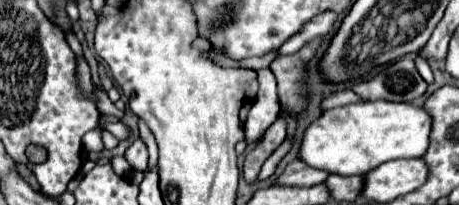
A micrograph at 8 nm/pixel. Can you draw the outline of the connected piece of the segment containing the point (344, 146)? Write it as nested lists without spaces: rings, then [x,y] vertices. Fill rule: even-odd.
[[[359,101],[335,107],[309,125],[299,159],[337,175],[365,175],[385,161],[423,157],[429,147],[431,115],[417,105],[393,101]]]

